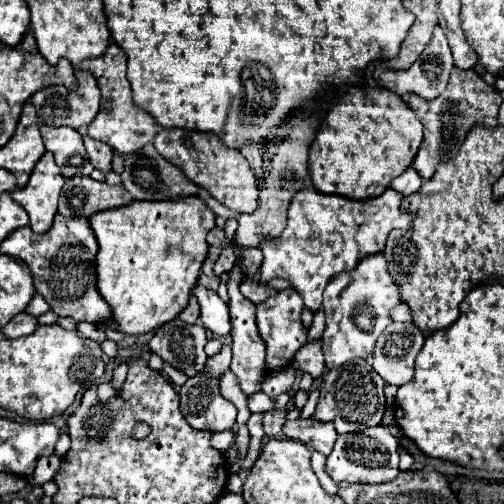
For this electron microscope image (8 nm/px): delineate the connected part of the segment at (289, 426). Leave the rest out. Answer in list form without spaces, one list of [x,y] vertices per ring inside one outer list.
[[[286,420],[282,426],[282,436],[288,440],[298,440],[312,450],[330,456],[338,432],[334,432],[334,424],[310,424],[308,420]]]

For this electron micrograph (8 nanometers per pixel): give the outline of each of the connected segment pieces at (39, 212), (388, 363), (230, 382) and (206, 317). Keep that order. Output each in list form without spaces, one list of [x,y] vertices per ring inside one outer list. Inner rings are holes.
[[[46,152],[32,170],[28,184],[24,188],[10,192],[14,202],[18,202],[28,212],[28,226],[32,228],[32,232],[44,234],[50,230],[52,220],[56,216],[62,186],[64,178],[58,172],[58,164],[54,162],[54,156]]]
[[[390,324],[376,340],[372,368],[386,384],[404,386],[414,376],[414,358],[422,346],[424,334],[416,324]]]
[[[226,370],[220,376],[220,392],[228,402],[232,402],[236,406],[236,410],[238,410],[238,420],[236,422],[244,424],[250,418],[250,410],[246,406],[246,394],[242,392],[242,388],[238,384],[238,378],[230,370]]]
[[[194,286],[192,294],[200,304],[202,324],[216,336],[228,336],[232,330],[230,314],[228,314],[228,306],[220,300],[220,296],[214,290],[208,290],[204,286]]]

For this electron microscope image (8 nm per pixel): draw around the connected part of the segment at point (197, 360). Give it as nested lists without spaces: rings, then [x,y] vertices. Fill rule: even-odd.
[[[180,318],[160,326],[148,342],[150,352],[158,354],[166,364],[184,372],[188,378],[206,370],[206,328],[186,324]]]

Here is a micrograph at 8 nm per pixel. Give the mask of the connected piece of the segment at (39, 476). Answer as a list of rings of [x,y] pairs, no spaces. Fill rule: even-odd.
[[[54,454],[54,456],[48,456],[48,458],[40,458],[34,474],[28,476],[28,482],[30,482],[32,486],[42,486],[44,482],[48,482],[48,480],[54,478],[54,474],[56,474],[58,468],[60,468],[60,463],[61,458],[60,456],[56,456],[56,454]]]

